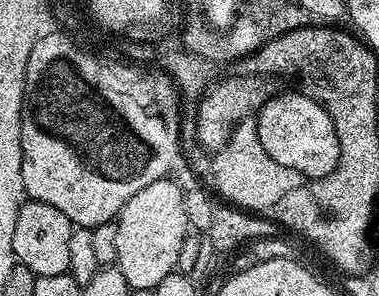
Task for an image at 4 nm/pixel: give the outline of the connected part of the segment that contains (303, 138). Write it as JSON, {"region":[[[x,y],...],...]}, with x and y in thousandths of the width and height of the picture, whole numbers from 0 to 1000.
{"region":[[[786,307],[765,311],[734,311],[712,328],[675,385],[673,419],[689,503],[704,510],[715,537],[747,551],[747,564],[789,578],[797,601],[823,605],[873,591],[897,530],[884,416],[847,348]]]}

